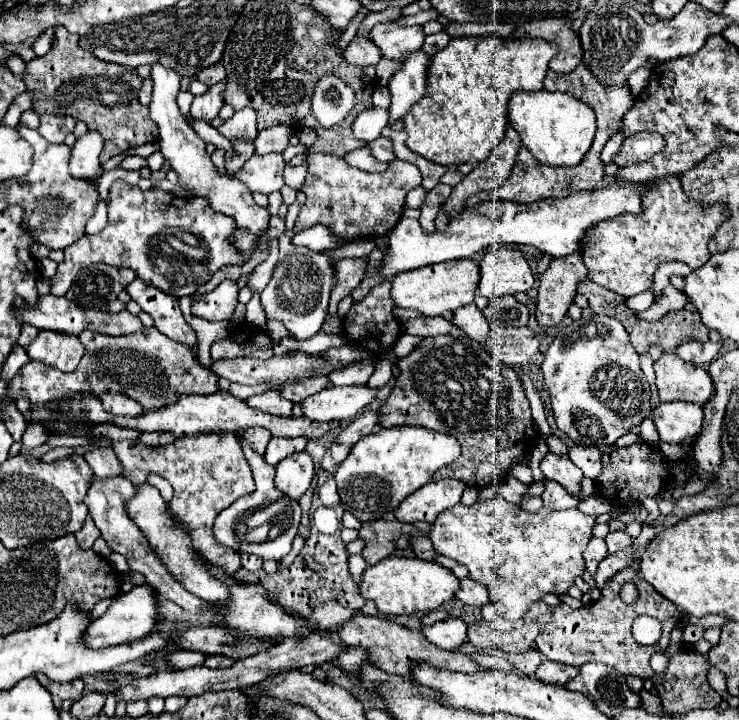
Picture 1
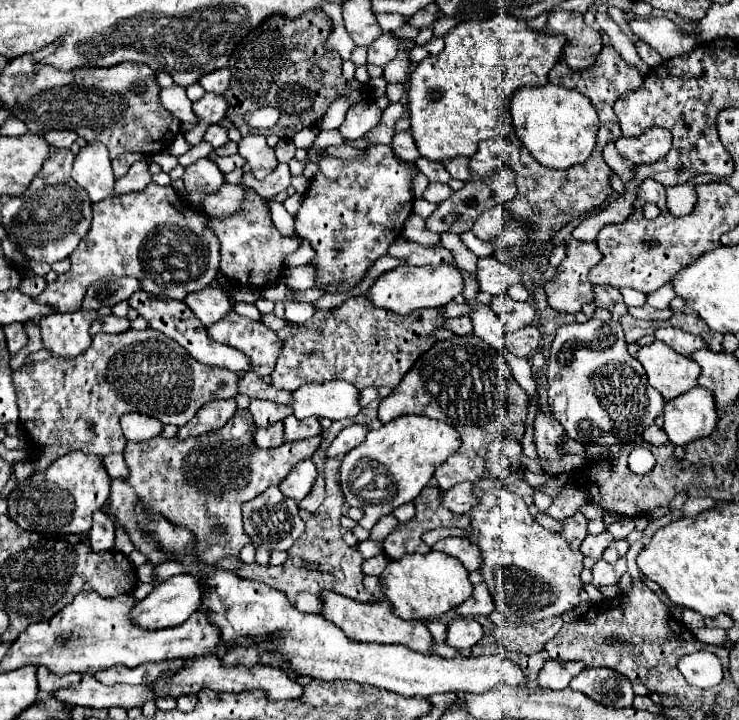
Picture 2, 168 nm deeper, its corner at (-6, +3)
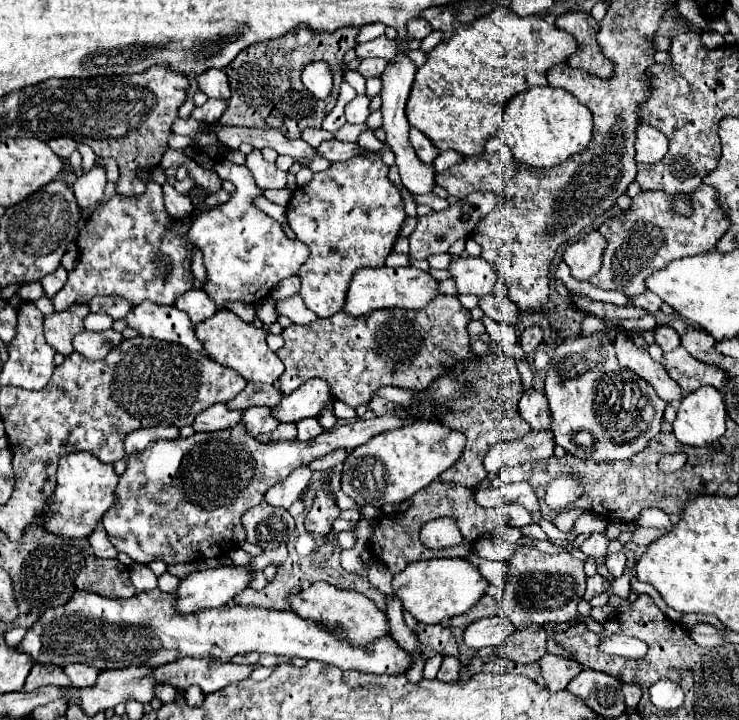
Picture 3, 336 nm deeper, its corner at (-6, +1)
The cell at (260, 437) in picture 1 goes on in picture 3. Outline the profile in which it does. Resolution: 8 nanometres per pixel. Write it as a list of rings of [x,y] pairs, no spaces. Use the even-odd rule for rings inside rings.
[[[280,423],[272,433],[264,433],[256,437],[262,443],[270,441],[294,441],[296,439],[296,425],[294,423]]]

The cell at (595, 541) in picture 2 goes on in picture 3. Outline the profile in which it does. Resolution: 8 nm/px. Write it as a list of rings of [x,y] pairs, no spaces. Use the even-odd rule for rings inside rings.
[[[594,533],[594,535],[590,535],[590,537],[580,545],[580,551],[582,551],[584,555],[596,557],[596,559],[606,557],[606,553],[608,553],[608,539],[606,539],[606,535],[604,535],[604,533]]]

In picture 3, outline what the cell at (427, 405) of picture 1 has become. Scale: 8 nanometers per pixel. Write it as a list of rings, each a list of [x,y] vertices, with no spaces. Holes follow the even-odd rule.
[[[488,353],[488,355],[472,355],[444,371],[444,375],[436,377],[428,389],[414,391],[404,387],[384,387],[376,391],[370,401],[370,409],[382,417],[390,411],[406,409],[418,415],[422,421],[436,419],[442,425],[462,431],[466,435],[466,447],[460,459],[448,467],[438,479],[442,483],[462,485],[466,489],[476,489],[482,479],[486,479],[486,469],[482,465],[484,455],[490,451],[492,445],[500,441],[514,441],[528,435],[532,429],[520,417],[518,401],[522,397],[522,381],[516,369],[516,363],[502,353]]]

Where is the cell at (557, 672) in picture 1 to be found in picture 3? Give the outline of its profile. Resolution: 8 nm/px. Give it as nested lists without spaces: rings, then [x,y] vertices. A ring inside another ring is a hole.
[[[544,655],[540,661],[540,669],[542,669],[542,677],[546,681],[548,691],[562,691],[566,689],[566,685],[584,669],[580,663],[566,659],[566,657],[558,657],[558,655]]]

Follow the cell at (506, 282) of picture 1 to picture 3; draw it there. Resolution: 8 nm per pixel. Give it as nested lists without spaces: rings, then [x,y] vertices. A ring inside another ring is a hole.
[[[458,257],[448,267],[452,279],[458,285],[458,293],[472,293],[472,295],[490,295],[498,281],[496,269],[484,261],[482,257]]]

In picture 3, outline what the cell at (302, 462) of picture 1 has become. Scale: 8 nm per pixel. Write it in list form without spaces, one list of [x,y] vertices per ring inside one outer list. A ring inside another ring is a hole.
[[[300,467],[296,471],[292,471],[284,481],[276,483],[272,489],[266,491],[264,499],[268,503],[274,503],[276,507],[284,507],[290,509],[290,505],[302,497],[302,493],[306,491],[308,483],[312,477],[312,469],[310,467]]]

